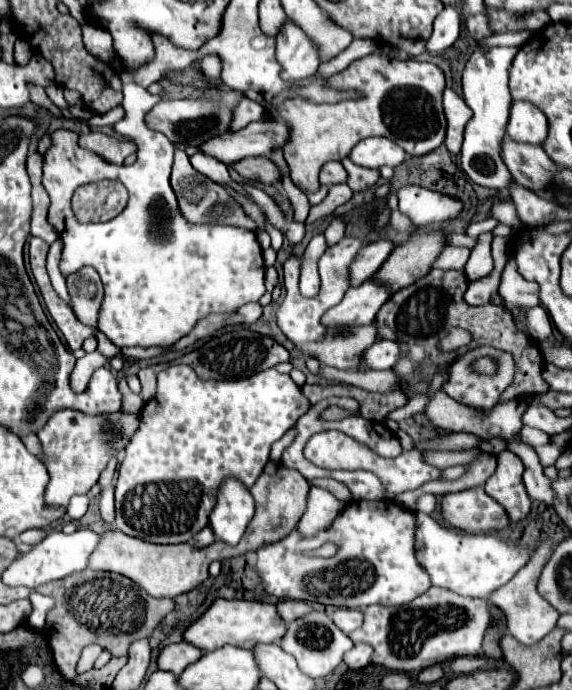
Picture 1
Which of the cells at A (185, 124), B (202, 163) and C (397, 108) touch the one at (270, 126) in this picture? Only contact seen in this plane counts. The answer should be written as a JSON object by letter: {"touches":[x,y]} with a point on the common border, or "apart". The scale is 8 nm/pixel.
{"A":{"touches":[213,138]},"B":{"touches":[213,156]},"C":{"touches":[289,127]}}

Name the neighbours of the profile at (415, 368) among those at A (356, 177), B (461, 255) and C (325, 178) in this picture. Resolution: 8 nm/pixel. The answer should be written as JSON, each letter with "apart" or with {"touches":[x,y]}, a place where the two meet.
{"A":"apart","B":{"touches":[447,269]},"C":"apart"}

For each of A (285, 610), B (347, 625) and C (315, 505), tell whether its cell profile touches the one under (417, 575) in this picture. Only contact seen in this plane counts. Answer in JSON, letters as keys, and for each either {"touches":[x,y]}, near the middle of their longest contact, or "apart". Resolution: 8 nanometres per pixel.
{"A":{"touches":[294,599]},"B":{"touches":[348,607]},"C":{"touches":[322,529]}}

